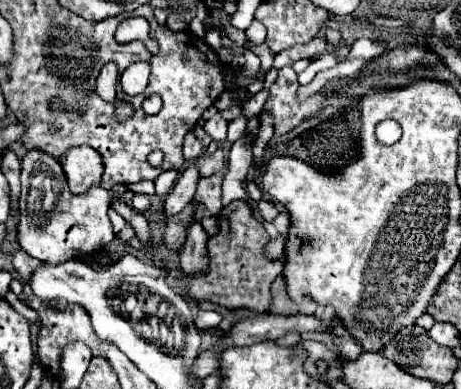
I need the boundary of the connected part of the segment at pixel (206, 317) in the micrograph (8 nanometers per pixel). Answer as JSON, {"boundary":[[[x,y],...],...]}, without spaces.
{"boundary":[[[200,309],[198,317],[196,317],[196,327],[200,331],[210,331],[210,329],[216,329],[220,325],[220,321],[222,321],[220,313],[216,313],[216,311],[202,311]]]}

